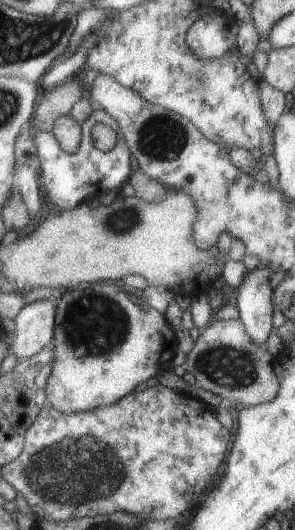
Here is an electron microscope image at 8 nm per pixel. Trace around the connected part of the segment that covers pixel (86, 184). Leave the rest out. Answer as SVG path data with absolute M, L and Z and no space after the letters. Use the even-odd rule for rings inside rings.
M103 108L93 111L82 124L82 139L75 153L63 151L52 132L37 130L33 143L35 143L35 151L40 163L39 185L45 190L56 209L69 211L79 206L79 203L85 202L86 199L99 198L115 189L120 191L123 183L129 179L131 173L129 147L123 138L119 123ZM96 123L108 125L117 134L117 144L107 153L99 151L93 143L91 131Z

